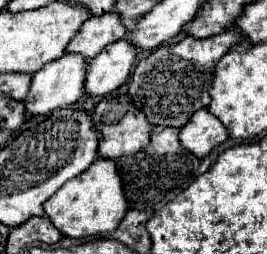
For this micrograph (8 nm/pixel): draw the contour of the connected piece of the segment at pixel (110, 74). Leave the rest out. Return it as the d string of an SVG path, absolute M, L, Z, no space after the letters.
M122 38L106 46L106 50L102 50L98 56L90 60L84 84L86 92L92 96L104 96L122 86L130 76L136 54L138 48L128 38Z

